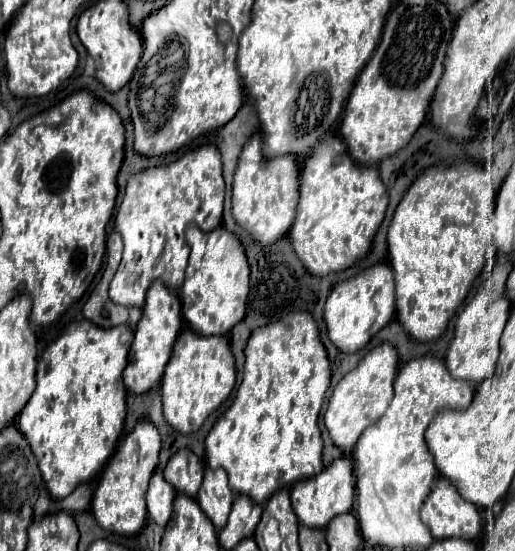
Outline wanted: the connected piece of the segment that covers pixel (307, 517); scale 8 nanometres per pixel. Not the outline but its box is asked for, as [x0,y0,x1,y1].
[291,457,355,529]

